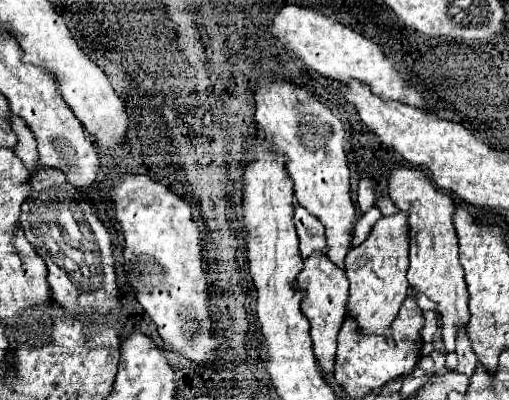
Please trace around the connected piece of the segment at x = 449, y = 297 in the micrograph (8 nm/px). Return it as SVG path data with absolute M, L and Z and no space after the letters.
M392 164L388 176L388 194L398 210L410 212L410 268L408 282L412 288L424 292L428 298L438 302L438 314L442 320L442 338L444 350L454 352L456 346L456 324L466 324L470 318L468 312L468 294L458 262L458 238L452 224L452 198L446 190L438 190L422 168Z

